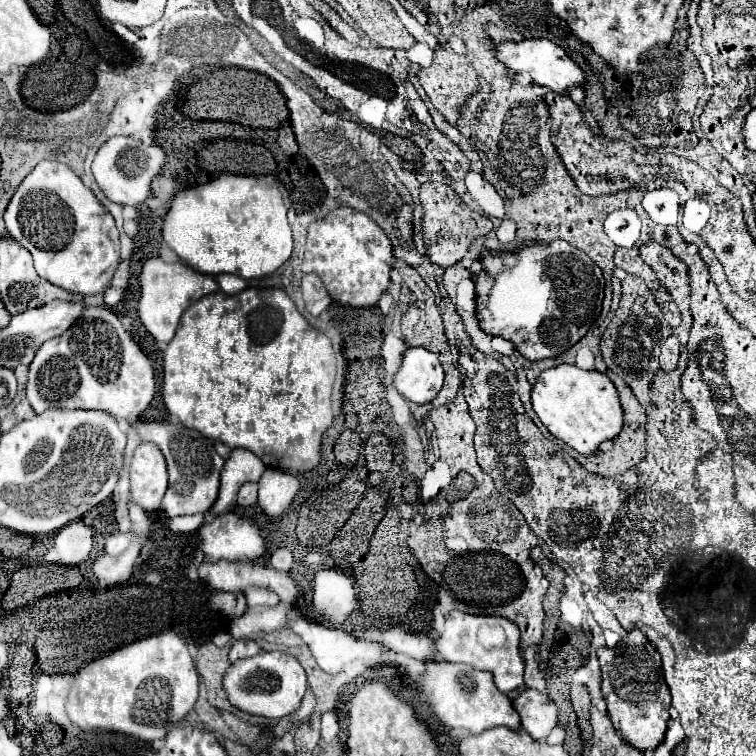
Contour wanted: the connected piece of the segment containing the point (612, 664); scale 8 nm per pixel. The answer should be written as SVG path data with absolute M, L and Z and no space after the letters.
M634 629L624 635L616 647L600 647L596 651L602 671L602 693L608 703L608 713L622 737L640 751L656 749L666 733L670 691L662 675L662 659L648 637Z

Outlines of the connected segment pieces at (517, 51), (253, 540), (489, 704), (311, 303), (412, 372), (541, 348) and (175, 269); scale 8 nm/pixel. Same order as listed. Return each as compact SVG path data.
M526 39L520 43L508 41L496 47L496 55L512 71L528 73L536 85L550 87L556 93L568 93L572 87L584 87L588 81L588 75L580 69L580 65L574 59L570 59L566 51L560 45L552 43L550 39Z
M224 513L216 523L206 523L198 531L198 539L208 561L254 561L264 551L260 529L236 513Z
M428 661L420 689L426 695L434 715L438 715L448 729L466 729L470 733L482 733L498 725L520 729L520 719L512 707L512 701L496 689L492 673L488 671L476 671L474 667L460 663Z
M314 273L302 277L302 295L304 295L304 303L306 303L308 313L314 317L318 317L332 303L320 277Z
M408 347L400 373L394 377L396 389L412 403L430 403L444 381L444 369L438 361L438 355L422 349Z
M564 241L552 243L532 243L514 253L486 253L482 259L482 273L474 277L476 283L476 305L478 321L486 333L504 337L516 345L516 349L532 361L558 357L578 343L602 311L604 299L604 277L600 267L582 251L574 249Z
M160 257L148 259L140 273L140 301L138 301L138 315L146 331L156 339L156 343L166 345L178 327L182 313L202 299L204 295L220 291L218 283L210 275L202 275L186 267L184 263L164 263Z

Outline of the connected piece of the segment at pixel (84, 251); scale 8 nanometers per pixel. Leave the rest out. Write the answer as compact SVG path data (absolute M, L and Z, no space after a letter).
M40 161L16 189L6 213L6 229L34 257L38 275L72 295L106 291L118 267L120 241L112 215L82 179L64 163Z

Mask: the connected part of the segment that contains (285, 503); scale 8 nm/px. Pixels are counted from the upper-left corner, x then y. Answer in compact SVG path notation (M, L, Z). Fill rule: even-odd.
M268 467L258 481L258 505L270 519L280 519L292 505L300 481L296 475Z

